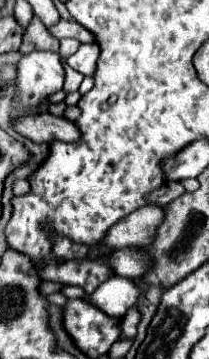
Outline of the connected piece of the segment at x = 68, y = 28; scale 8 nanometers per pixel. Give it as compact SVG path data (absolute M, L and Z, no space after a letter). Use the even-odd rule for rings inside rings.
M60 19L56 25L48 27L48 33L56 39L66 39L66 37L72 37L72 39L78 39L80 43L92 43L94 37L90 31L86 31L80 23L76 21L64 21Z

